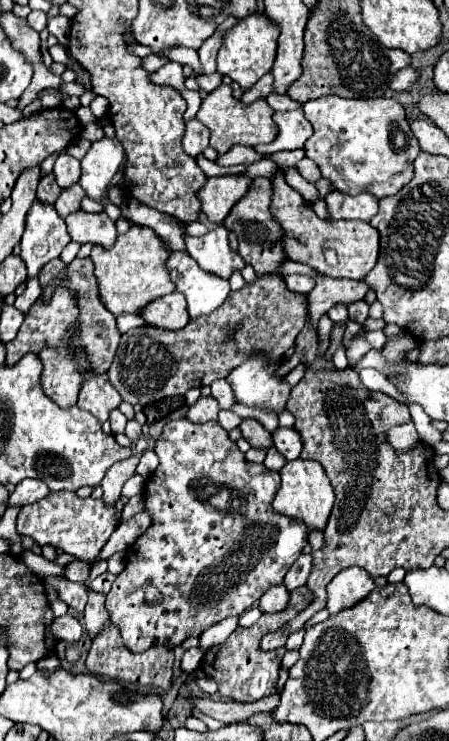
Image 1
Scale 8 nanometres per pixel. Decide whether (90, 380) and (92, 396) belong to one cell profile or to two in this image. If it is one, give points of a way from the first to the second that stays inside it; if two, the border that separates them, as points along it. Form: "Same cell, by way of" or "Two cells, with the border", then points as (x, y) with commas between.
Same cell, by way of (92, 388)

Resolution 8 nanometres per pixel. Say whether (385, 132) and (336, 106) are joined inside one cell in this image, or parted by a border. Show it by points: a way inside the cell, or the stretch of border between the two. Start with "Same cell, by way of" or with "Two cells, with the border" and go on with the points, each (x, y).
Same cell, by way of (375, 139), (363, 139)

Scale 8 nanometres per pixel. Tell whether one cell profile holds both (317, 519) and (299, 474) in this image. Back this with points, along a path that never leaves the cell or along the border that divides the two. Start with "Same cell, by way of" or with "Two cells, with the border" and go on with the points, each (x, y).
Same cell, by way of (315, 520)

